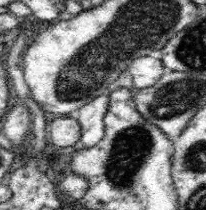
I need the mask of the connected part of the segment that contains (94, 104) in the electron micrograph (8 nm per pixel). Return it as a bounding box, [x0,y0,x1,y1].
[71,96,109,148]

